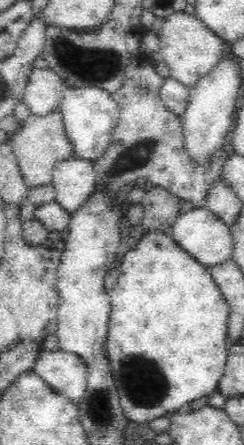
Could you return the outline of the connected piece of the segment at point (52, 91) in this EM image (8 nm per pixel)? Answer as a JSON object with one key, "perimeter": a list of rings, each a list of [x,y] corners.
{"perimeter":[[[32,67],[21,100],[28,106],[29,116],[42,118],[57,110],[66,90],[55,72]]]}

